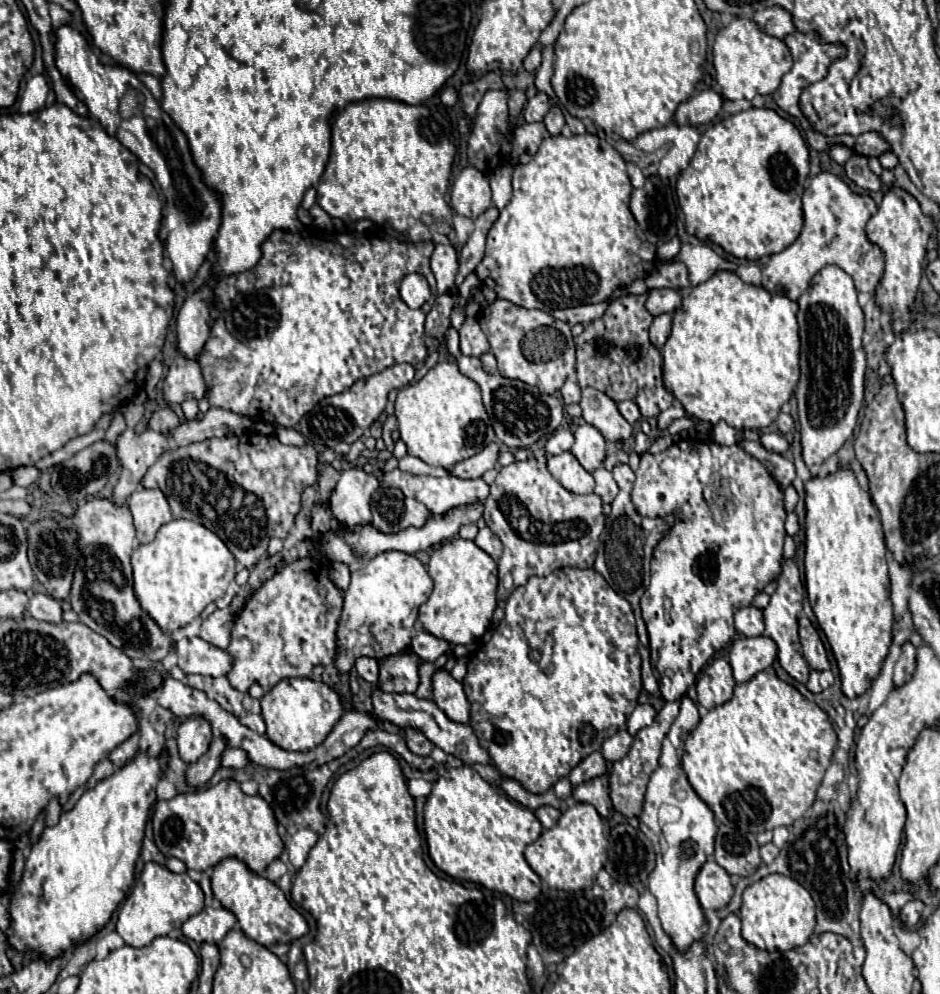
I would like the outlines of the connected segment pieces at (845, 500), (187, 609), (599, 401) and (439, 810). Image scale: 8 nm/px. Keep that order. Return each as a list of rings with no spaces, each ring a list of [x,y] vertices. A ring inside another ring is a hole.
[[[840,468],[836,474],[828,474],[826,478],[812,478],[806,482],[806,592],[818,626],[826,634],[832,654],[838,662],[842,692],[848,698],[856,698],[872,686],[892,644],[894,606],[890,600],[890,578],[884,554],[886,544],[878,512],[872,506],[870,494],[858,486],[852,470]]]
[[[172,520],[164,524],[152,542],[134,550],[132,568],[134,590],[142,608],[168,634],[200,616],[210,602],[220,600],[236,576],[232,552],[214,532],[194,520]]]
[[[584,388],[581,393],[580,408],[582,418],[598,428],[606,440],[628,440],[632,436],[632,426],[626,422],[626,418],[618,412],[616,402],[606,396],[600,390]]]
[[[448,768],[448,772],[434,782],[424,806],[424,828],[430,858],[448,876],[476,882],[488,890],[496,890],[520,902],[530,902],[540,894],[540,876],[524,860],[524,848],[538,840],[538,836],[542,834],[542,824],[532,810],[514,804],[506,796],[498,794],[474,768]]]

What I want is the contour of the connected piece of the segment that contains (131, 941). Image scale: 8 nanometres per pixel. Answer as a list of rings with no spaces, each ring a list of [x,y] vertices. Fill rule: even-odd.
[[[148,862],[134,884],[132,892],[118,908],[116,932],[124,938],[128,946],[142,948],[148,946],[154,938],[166,936],[172,928],[180,928],[190,916],[198,914],[204,908],[204,894],[200,886],[188,874],[174,874],[166,866]]]

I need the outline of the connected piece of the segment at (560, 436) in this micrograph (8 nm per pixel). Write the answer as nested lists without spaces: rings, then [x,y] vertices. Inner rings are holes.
[[[558,430],[554,432],[546,441],[546,452],[548,454],[562,454],[570,450],[574,444],[574,436],[570,430]]]

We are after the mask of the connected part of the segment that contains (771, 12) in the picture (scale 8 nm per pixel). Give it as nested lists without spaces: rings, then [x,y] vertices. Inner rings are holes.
[[[780,6],[764,8],[762,12],[756,12],[752,16],[752,20],[758,20],[758,24],[762,24],[764,32],[770,32],[770,36],[778,36],[778,38],[784,38],[796,30],[792,14]]]

